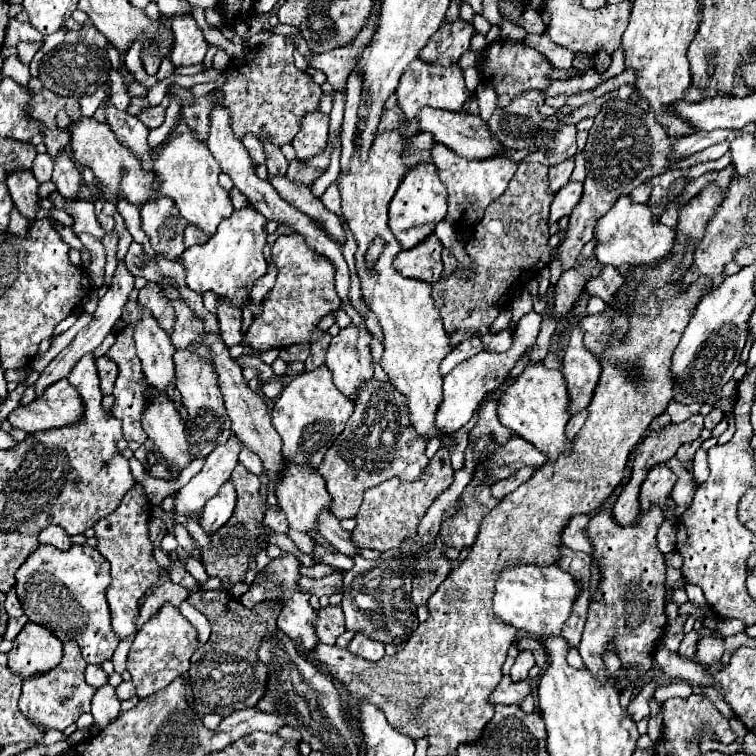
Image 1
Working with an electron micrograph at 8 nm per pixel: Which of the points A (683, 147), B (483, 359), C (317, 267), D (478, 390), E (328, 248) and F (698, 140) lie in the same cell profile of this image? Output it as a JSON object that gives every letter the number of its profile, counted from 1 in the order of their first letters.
{"A":1,"B":2,"C":3,"D":2,"E":4,"F":1}

